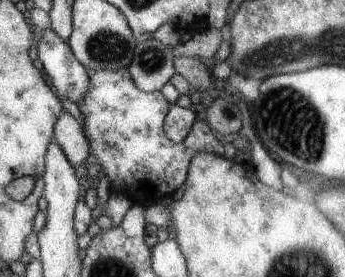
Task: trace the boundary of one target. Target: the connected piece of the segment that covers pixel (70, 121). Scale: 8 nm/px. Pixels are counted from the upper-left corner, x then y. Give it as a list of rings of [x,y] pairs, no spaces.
[[[65,109],[55,124],[54,139],[73,166],[83,163],[89,155],[89,141],[84,127]]]

